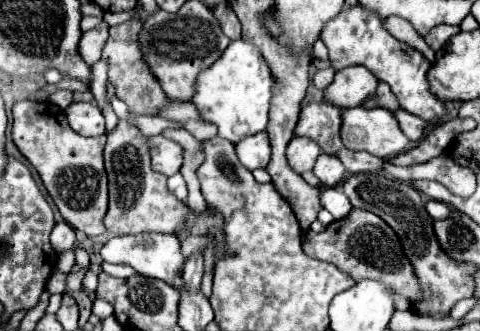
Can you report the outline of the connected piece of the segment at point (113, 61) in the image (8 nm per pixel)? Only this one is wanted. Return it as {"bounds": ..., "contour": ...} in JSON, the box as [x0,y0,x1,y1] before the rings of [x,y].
{"bounds":[103,20,177,116],"contour":[[[127,20],[123,24],[117,24],[117,26],[111,26],[109,28],[109,40],[103,48],[103,60],[109,64],[109,70],[107,70],[107,76],[109,76],[109,82],[115,86],[115,92],[117,92],[117,98],[121,98],[129,112],[133,114],[147,114],[147,116],[159,116],[159,112],[163,108],[167,108],[169,104],[177,102],[177,100],[171,100],[159,80],[153,76],[153,72],[147,68],[147,62],[143,58],[143,52],[141,52],[141,44],[139,44],[139,32],[143,30],[143,22],[141,20]]]}

